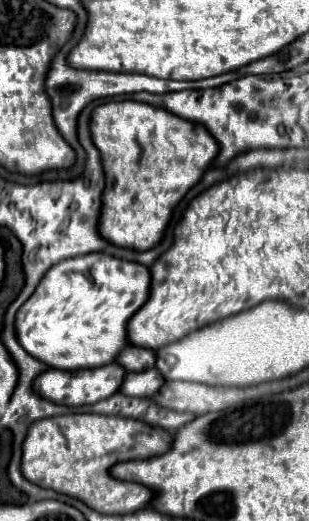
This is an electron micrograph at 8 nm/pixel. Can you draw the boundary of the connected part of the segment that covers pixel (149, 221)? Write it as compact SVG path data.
M111 101L99 105L91 117L91 137L95 147L101 151L105 169L105 191L99 231L113 245L131 247L137 251L147 251L159 245L177 203L203 177L205 169L215 161L219 151L217 139L213 139L213 135L201 123L191 123L169 113L167 109L139 101Z

